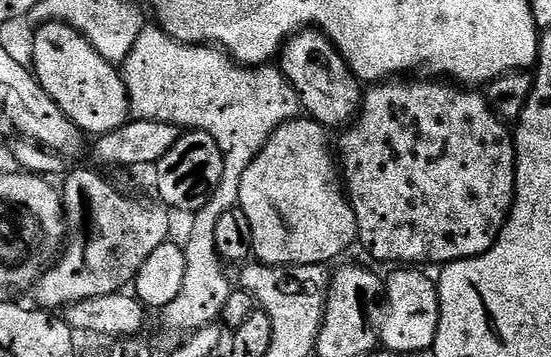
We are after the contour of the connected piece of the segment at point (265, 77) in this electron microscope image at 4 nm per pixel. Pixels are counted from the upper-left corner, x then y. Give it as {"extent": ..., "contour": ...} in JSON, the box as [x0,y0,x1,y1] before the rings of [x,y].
{"extent":[121,26,300,334],"contour":[[[158,26],[144,27],[129,58],[121,65],[121,75],[134,119],[165,122],[181,130],[209,134],[217,142],[225,162],[221,186],[217,186],[210,202],[194,213],[187,244],[182,245],[185,279],[181,294],[161,312],[173,331],[190,334],[215,324],[223,315],[233,284],[227,281],[228,269],[217,254],[217,237],[213,235],[217,222],[225,210],[238,205],[241,178],[245,178],[245,170],[249,170],[253,158],[261,154],[278,128],[300,115],[299,95],[278,67],[238,64],[218,46],[182,44]]]}

